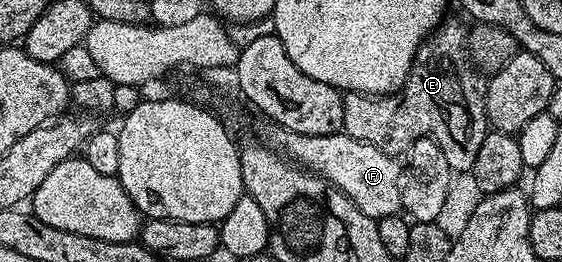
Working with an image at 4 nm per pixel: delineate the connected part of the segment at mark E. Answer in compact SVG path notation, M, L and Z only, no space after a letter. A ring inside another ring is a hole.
M447 24L435 29L422 46L417 50L415 60L407 75L407 81L396 92L386 96L366 96L364 92L343 92L343 131L361 142L369 142L369 146L377 146L377 150L392 154L403 154L418 139L432 139L445 152L452 173L470 173L473 162L477 162L477 150L481 150L481 142L486 138L489 125L487 123L487 80L484 73L471 70L467 73L459 64L467 64L468 29L459 24Z

